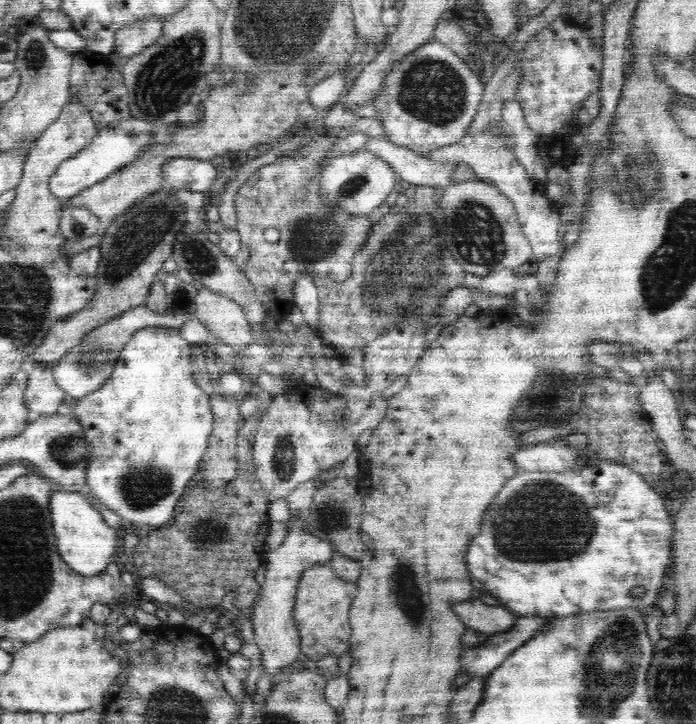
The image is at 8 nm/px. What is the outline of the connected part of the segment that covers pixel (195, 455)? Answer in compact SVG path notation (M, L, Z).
M148 326L146 328L142 328L138 330L138 332L135 332L134 336L130 338L130 342L128 342L128 344L122 348L122 352L120 352L119 360L116 362L116 367L114 368L112 377L99 390L92 392L85 398L76 400L76 404L73 404L72 406L72 417L80 421L80 425L83 427L83 431L86 436L86 440L88 440L89 448L92 450L92 452L90 452L90 456L88 456L86 488L90 491L90 494L98 500L98 502L102 503L106 508L115 512L117 515L122 517L122 519L129 520L130 523L136 522L152 524L152 526L162 526L162 524L166 524L166 522L168 522L168 520L174 516L174 512L177 511L176 504L178 504L180 500L183 499L183 492L186 490L188 483L190 483L193 478L196 478L199 462L203 459L204 451L206 451L206 448L208 448L208 440L210 438L210 434L212 434L212 428L214 428L213 415L212 411L210 411L210 390L203 391L198 387L198 385L195 384L194 376L192 376L192 361L190 358L191 347L192 344L188 343L182 339L182 337L180 337L178 328L166 328L162 326Z

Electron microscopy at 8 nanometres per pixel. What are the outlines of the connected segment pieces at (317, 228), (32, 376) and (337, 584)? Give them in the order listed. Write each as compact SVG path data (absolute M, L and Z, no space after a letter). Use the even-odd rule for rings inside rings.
M323 131L321 139L306 141L306 146L297 150L295 157L289 157L280 151L278 158L273 164L260 168L239 188L235 196L236 226L235 230L240 233L240 250L235 258L235 264L245 272L246 278L254 287L257 298L265 308L266 316L273 320L282 320L288 312L294 308L293 286L295 280L302 275L310 275L310 278L328 276L335 281L346 280L351 273L351 262L360 250L374 223L366 216L349 216L340 212L339 208L330 208L319 197L319 178L324 170L322 163L327 152L336 142L336 136L329 136ZM268 228L279 230L279 240L275 243L268 243L264 239L264 231Z
M30 356L24 360L21 371L29 375L24 401L34 419L57 414L58 407L64 402L65 393L58 387L53 370L37 364Z
M330 563L311 566L304 571L297 590L293 620L300 637L300 651L310 660L317 661L330 654L349 652L349 638L352 632L349 610L357 595L357 583L342 580Z

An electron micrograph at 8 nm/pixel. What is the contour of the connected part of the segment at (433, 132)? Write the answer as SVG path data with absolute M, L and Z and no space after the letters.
M434 40L425 42L421 47L418 47L416 51L403 56L403 59L398 59L393 64L393 67L387 72L383 87L377 92L377 95L374 99L371 100L370 103L372 106L374 106L374 108L376 108L375 117L381 122L381 125L384 127L385 136L388 140L392 141L394 144L408 147L410 150L412 150L412 152L418 152L421 155L427 155L430 151L434 151L442 147L447 147L451 144L456 144L456 142L466 136L467 128L473 121L473 118L476 116L484 91L485 80L481 79L478 77L478 75L472 72L472 70L466 64L466 61L461 60L461 57L459 57L455 52L452 52L447 45Z

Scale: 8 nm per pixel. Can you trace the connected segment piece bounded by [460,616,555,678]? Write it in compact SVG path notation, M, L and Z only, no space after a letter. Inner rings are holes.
M517 616L512 628L488 635L482 646L466 648L461 653L461 672L470 678L485 678L498 668L508 655L528 642L534 634L543 631L555 617Z

